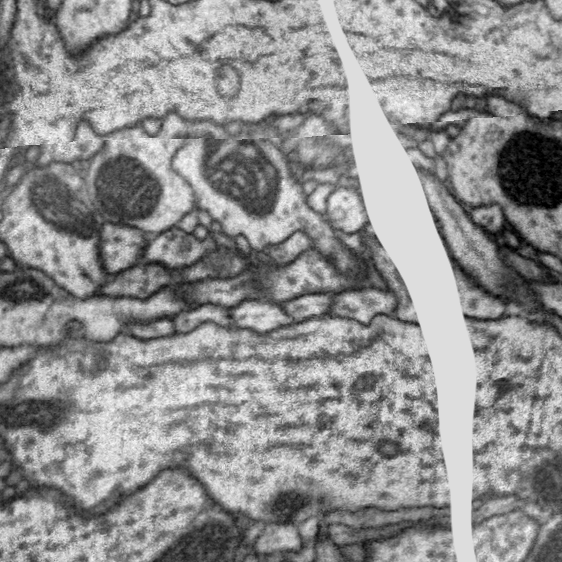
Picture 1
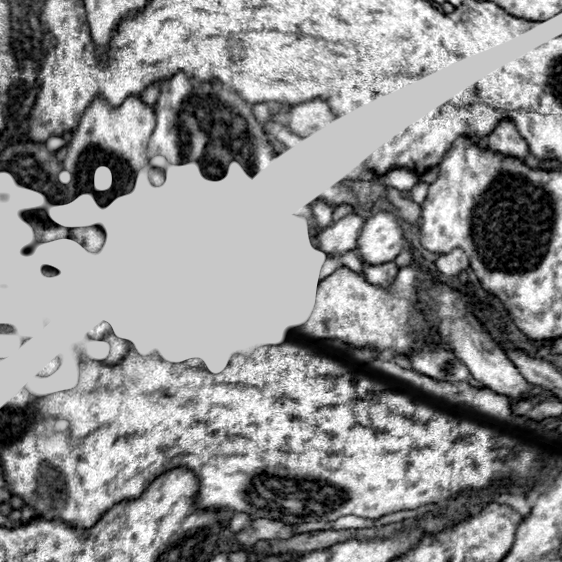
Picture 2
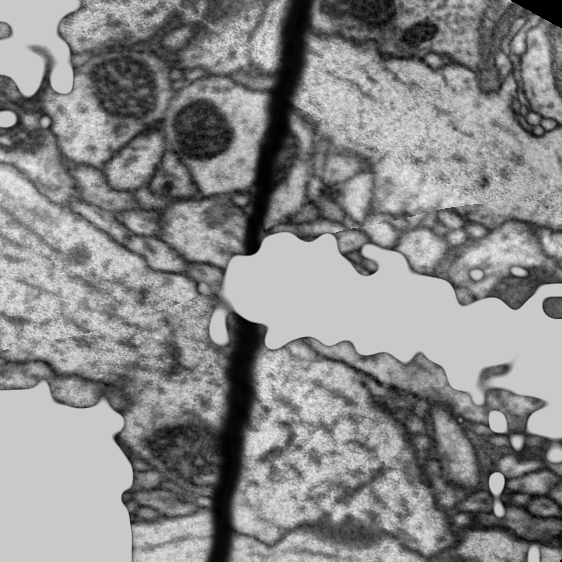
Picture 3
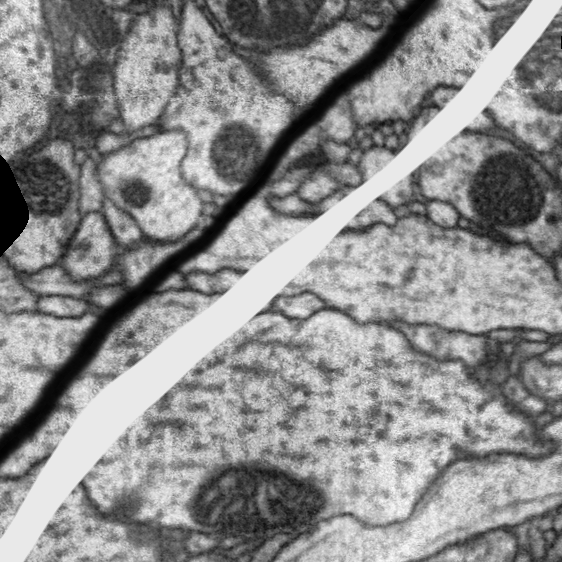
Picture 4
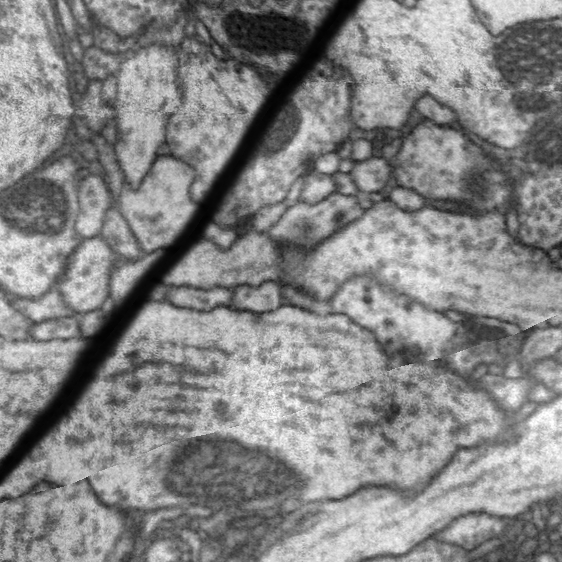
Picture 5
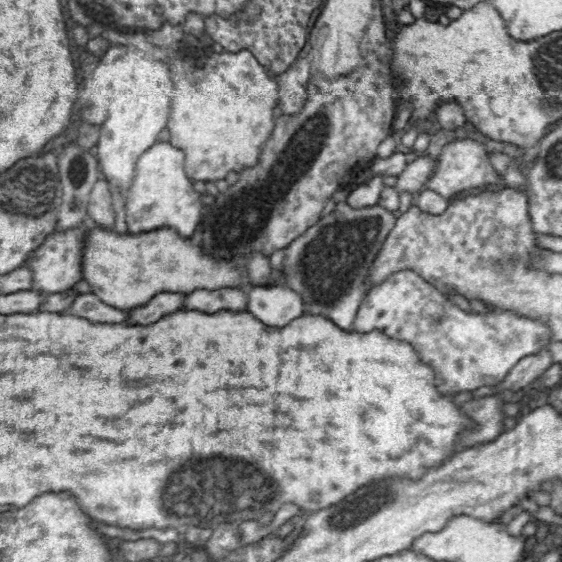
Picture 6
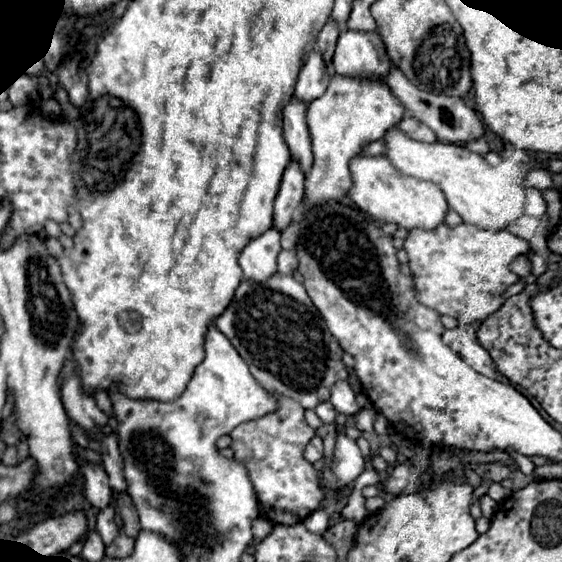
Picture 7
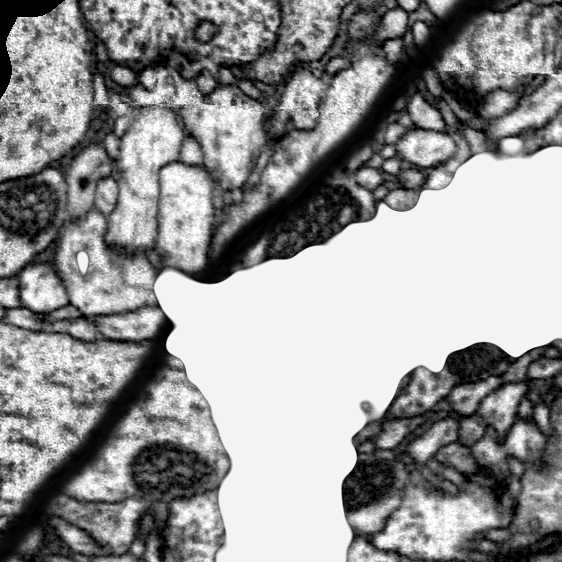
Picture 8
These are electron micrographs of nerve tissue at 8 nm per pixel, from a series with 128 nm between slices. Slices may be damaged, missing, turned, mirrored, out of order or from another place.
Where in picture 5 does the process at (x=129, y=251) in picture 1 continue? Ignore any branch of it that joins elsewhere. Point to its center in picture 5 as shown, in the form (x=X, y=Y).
(x=87, y=286)

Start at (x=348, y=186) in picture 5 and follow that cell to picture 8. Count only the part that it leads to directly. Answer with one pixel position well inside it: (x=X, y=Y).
(x=369, y=179)

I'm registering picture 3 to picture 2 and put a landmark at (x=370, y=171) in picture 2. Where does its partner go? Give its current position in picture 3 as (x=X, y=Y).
(x=385, y=199)

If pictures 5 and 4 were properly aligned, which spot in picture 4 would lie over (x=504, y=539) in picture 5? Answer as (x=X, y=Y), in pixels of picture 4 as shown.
(x=498, y=549)

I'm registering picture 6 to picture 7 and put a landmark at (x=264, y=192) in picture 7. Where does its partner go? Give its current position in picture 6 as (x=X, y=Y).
(x=201, y=324)

